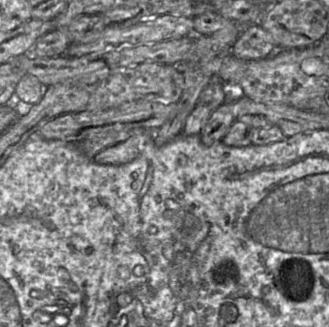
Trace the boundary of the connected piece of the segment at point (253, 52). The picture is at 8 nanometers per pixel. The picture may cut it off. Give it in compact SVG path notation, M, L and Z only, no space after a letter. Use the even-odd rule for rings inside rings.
M259 24L247 25L232 46L231 54L239 59L263 59L276 51L271 35Z

